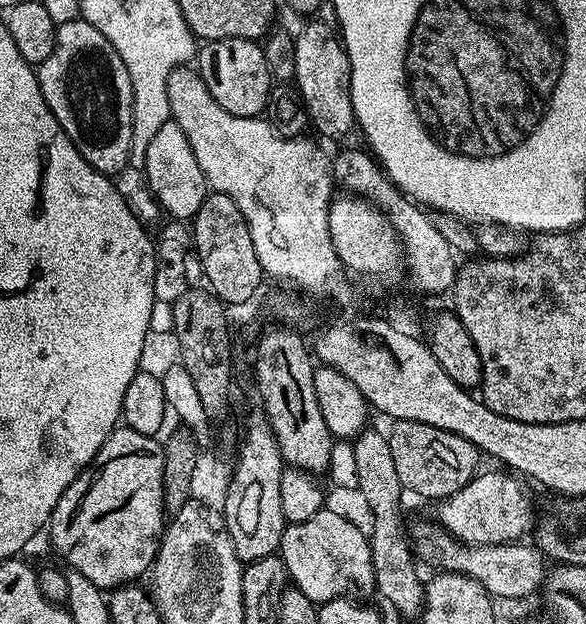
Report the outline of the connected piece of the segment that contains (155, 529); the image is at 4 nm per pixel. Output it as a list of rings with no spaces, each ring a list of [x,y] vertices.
[[[119,427],[102,444],[92,463],[64,491],[60,503],[50,516],[48,534],[55,549],[68,561],[71,568],[92,579],[96,587],[103,591],[113,591],[123,585],[139,580],[142,572],[154,564],[158,546],[164,532],[164,512],[162,504],[162,480],[164,479],[165,451],[158,437],[140,435]]]

